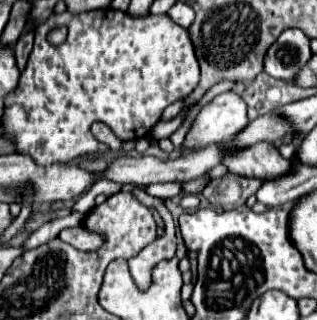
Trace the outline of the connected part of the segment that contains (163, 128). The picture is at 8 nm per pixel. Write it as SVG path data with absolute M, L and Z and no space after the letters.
M183 110L177 118L173 118L173 120L169 120L169 122L157 122L157 126L153 128L153 136L155 136L157 140L161 140L161 138L169 138L169 136L181 126L183 116L185 116L185 110Z

